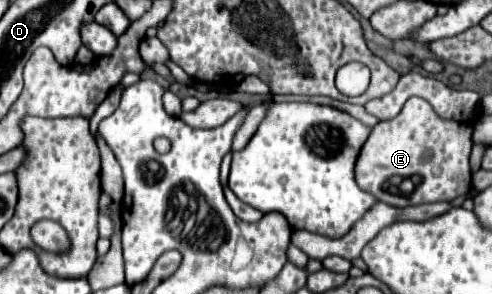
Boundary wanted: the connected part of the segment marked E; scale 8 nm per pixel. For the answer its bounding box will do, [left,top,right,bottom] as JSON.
[356,97,472,207]

